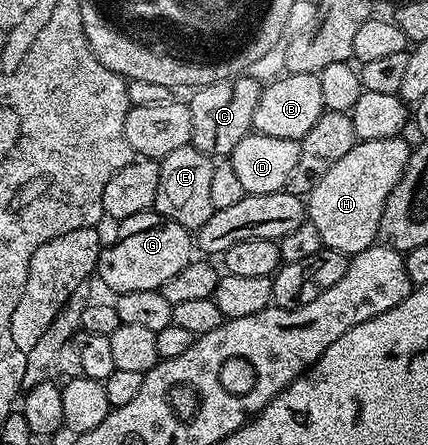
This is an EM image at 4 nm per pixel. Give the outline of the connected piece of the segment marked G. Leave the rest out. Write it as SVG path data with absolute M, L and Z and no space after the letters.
M155 211L131 215L116 226L117 238L102 248L97 260L96 276L113 295L127 291L151 291L163 287L171 275L183 271L195 257L195 237L179 223Z

